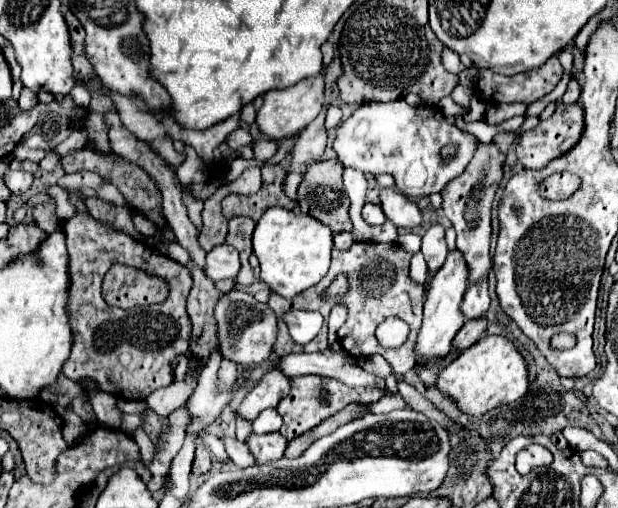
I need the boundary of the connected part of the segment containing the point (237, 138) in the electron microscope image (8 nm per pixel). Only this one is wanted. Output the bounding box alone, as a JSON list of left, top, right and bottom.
[225,129,251,149]

